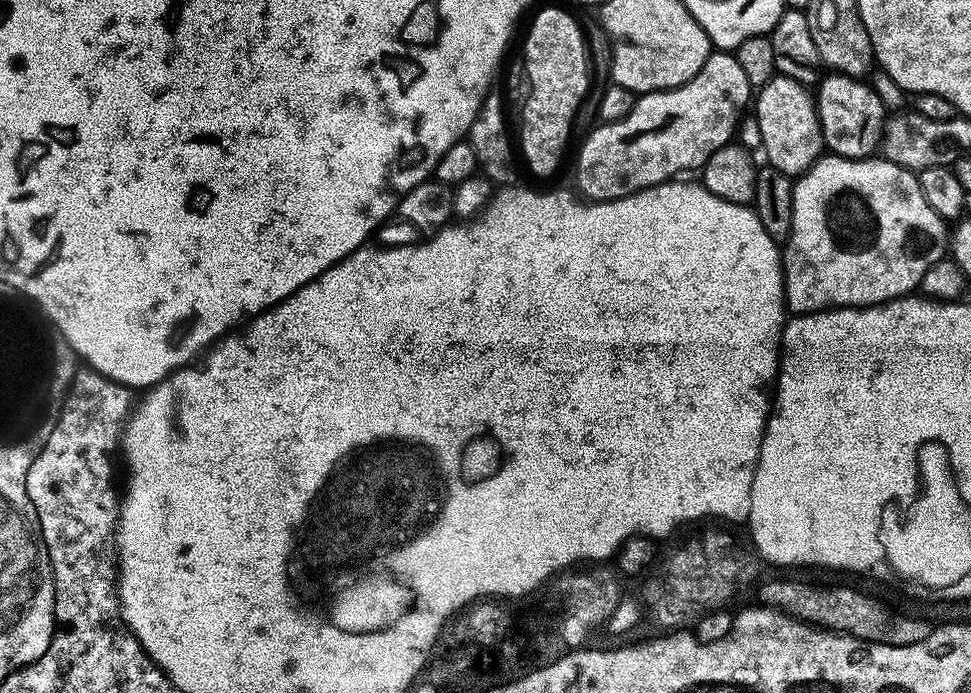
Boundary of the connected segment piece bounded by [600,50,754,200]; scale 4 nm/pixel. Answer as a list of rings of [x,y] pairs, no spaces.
[[[713,50],[702,70],[698,70],[690,82],[664,92],[643,93],[626,118],[609,123],[616,142],[600,142],[600,200],[617,200],[643,188],[664,184],[691,168],[703,169],[704,163],[735,137],[732,135],[736,132],[736,123],[753,96],[754,90],[750,82],[746,82],[746,73],[728,50]]]

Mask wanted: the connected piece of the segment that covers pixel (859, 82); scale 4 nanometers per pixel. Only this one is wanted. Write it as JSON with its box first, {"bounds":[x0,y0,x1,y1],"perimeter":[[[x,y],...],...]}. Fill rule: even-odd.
{"bounds":[814,74,885,160],"perimeter":[[[828,74],[821,79],[814,92],[816,113],[824,134],[824,147],[833,156],[851,160],[867,160],[875,157],[884,139],[885,123],[880,119],[880,109],[884,107],[882,98],[872,89],[871,83],[863,79],[839,74]]]}

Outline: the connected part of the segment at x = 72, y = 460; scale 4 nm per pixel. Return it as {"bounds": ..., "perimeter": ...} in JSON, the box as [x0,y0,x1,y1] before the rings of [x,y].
{"bounds":[54,371,134,464],"perimeter":[[[77,371],[68,385],[64,406],[54,426],[56,464],[84,464],[84,448],[88,448],[88,464],[114,464],[112,451],[116,448],[116,435],[120,432],[120,423],[129,419],[134,404],[132,396],[123,384],[106,378],[101,372]]]}

